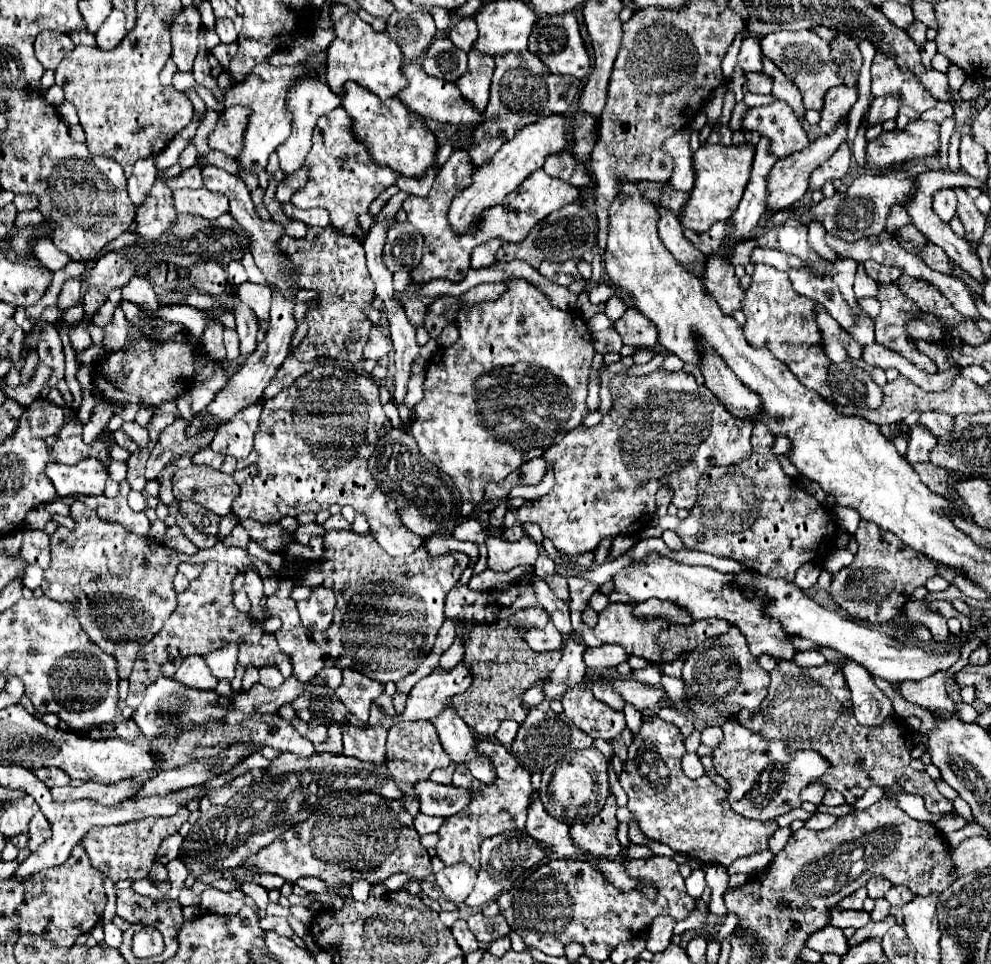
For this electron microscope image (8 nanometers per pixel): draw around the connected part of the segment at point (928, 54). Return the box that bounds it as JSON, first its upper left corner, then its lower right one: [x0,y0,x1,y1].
[921,41,937,69]

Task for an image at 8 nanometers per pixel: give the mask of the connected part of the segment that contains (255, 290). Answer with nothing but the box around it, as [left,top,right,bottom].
[230,282,271,321]

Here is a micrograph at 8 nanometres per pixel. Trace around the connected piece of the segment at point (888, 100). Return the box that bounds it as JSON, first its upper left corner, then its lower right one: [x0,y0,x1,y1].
[867,95,901,125]

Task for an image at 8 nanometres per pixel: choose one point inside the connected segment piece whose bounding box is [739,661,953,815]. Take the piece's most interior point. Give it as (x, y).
(810, 708)

